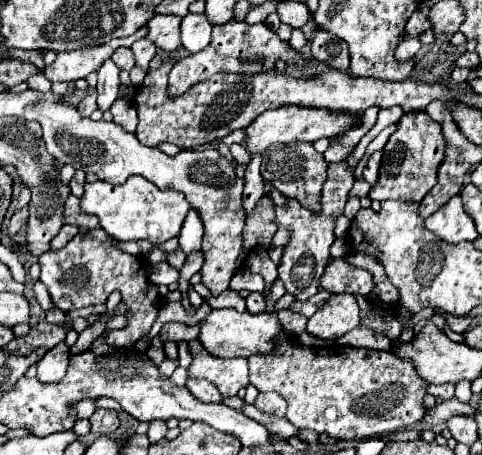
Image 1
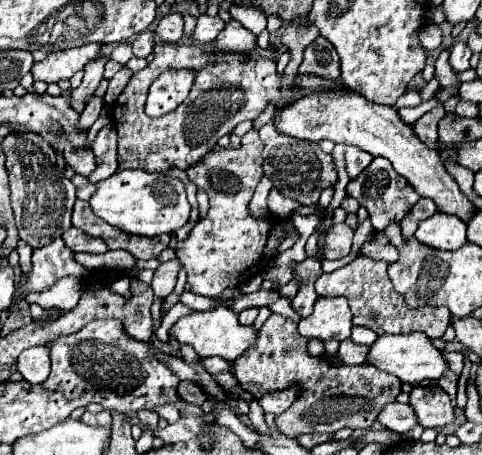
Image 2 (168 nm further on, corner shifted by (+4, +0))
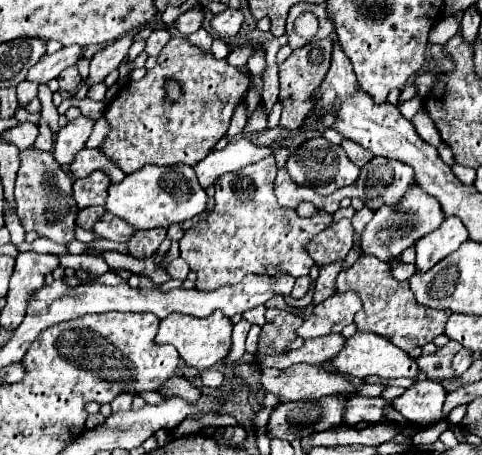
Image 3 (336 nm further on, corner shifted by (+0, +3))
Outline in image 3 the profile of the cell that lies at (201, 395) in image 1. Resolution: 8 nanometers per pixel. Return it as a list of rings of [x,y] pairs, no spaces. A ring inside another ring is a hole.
[[[174,375],[174,379],[170,379],[170,383],[166,383],[166,387],[162,387],[160,391],[162,395],[170,395],[170,397],[180,397],[184,401],[190,401],[190,403],[196,403],[200,399],[200,389],[196,385],[192,385],[188,379],[184,377],[178,377]]]

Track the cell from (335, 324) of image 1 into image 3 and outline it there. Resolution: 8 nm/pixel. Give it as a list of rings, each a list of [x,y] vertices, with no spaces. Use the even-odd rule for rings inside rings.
[[[346,291],[346,295],[332,295],[316,305],[314,315],[304,321],[304,325],[298,329],[298,335],[302,339],[312,339],[342,333],[342,329],[354,321],[358,309],[360,299],[354,295],[354,291]]]

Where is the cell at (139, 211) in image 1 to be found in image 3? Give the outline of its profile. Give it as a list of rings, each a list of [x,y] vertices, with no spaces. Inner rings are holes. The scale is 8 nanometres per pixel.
[[[144,165],[142,169],[126,175],[124,181],[110,185],[104,207],[134,229],[168,229],[172,223],[182,223],[202,213],[206,209],[206,191],[200,187],[192,167]]]

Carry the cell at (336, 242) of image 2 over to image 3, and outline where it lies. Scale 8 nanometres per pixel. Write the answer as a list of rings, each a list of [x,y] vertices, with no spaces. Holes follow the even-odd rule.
[[[340,219],[322,233],[318,233],[306,247],[318,265],[326,265],[342,261],[348,255],[348,251],[352,249],[352,237],[354,227],[350,219]]]

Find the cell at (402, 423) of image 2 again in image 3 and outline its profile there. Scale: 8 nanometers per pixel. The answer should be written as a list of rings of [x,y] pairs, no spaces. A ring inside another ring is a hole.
[[[356,395],[346,409],[346,425],[356,425],[358,421],[378,423],[386,419],[386,409],[392,409],[392,401],[384,397],[364,397]]]

